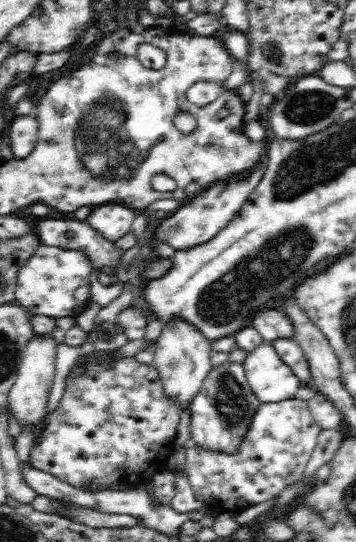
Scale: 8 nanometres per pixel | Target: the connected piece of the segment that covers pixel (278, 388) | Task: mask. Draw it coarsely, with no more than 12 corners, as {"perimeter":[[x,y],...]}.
{"perimeter":[[268,341],[241,365],[263,404],[290,400],[304,384]]}

